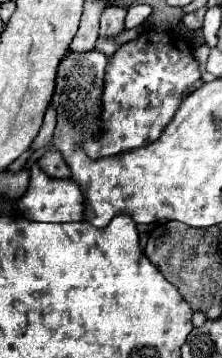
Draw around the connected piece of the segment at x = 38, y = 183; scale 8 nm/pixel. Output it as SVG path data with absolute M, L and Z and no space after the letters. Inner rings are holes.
M39 163L31 165L31 183L19 201L21 213L31 221L69 223L83 221L83 193L71 179L47 177Z

